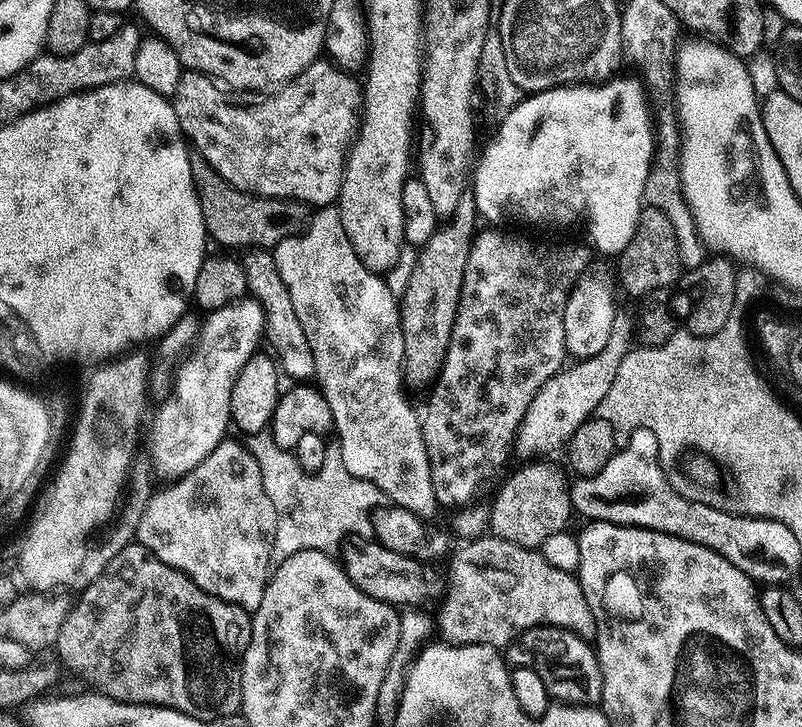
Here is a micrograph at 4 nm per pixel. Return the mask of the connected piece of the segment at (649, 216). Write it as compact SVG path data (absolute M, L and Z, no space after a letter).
M641 207L634 238L630 238L630 242L620 253L618 263L620 263L619 287L623 291L625 288L636 298L642 298L659 288L673 287L672 283L679 278L680 272L682 273L682 265L678 254L678 238L674 238L674 226L670 226L670 218L666 218L662 210Z

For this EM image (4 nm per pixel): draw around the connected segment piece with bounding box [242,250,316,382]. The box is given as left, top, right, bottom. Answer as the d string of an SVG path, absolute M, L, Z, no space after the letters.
M248 250L243 253L242 263L251 299L259 301L264 307L266 340L272 343L271 351L283 375L293 376L296 382L311 381L316 375L314 354L310 350L310 342L306 342L306 330L302 330L302 322L298 322L298 314L294 314L290 290L286 290L286 282L282 282L282 274L278 274L275 255L268 250Z

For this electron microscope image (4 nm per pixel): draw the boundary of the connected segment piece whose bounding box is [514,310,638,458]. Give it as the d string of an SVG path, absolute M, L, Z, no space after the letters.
M624 310L617 311L614 330L610 330L606 346L598 350L598 354L587 356L585 360L569 363L555 376L551 376L542 386L542 390L535 395L534 402L528 407L520 429L516 432L515 455L534 458L537 457L534 455L543 448L556 448L559 444L560 447L567 445L578 430L578 426L585 424L599 409L602 398L606 398L610 385L614 383L614 374L618 374L618 366L622 366L622 360L632 351L637 336L637 317Z

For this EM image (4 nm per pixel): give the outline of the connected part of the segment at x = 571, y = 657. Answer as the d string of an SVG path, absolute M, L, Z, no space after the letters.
M541 626L531 628L519 637L520 656L532 663L538 679L556 702L566 704L599 705L602 694L602 670L596 657L596 649L589 641L582 639L565 628Z

